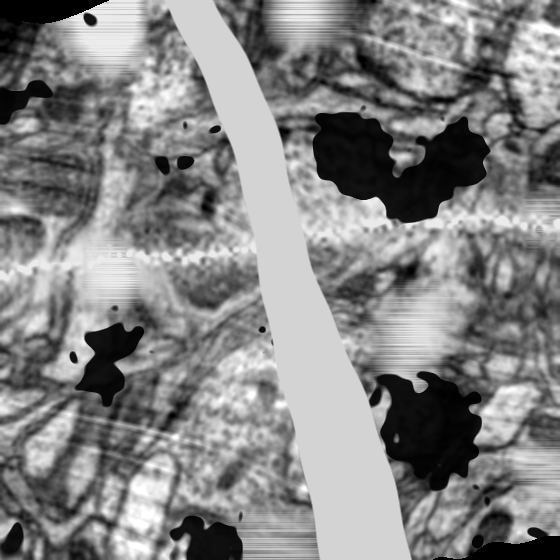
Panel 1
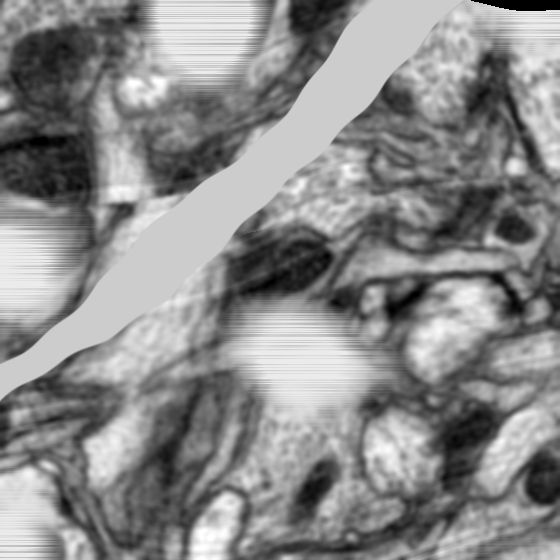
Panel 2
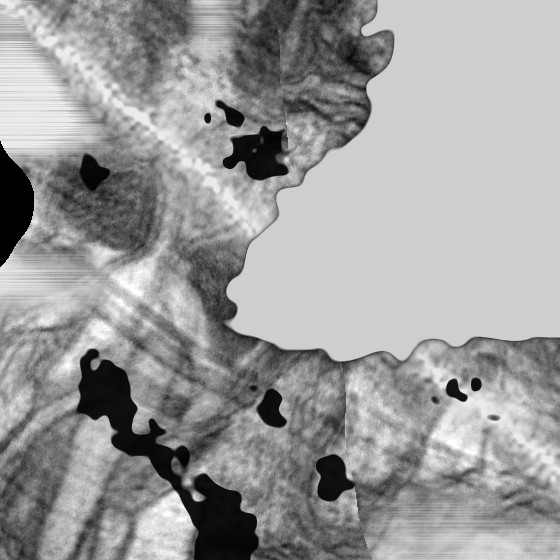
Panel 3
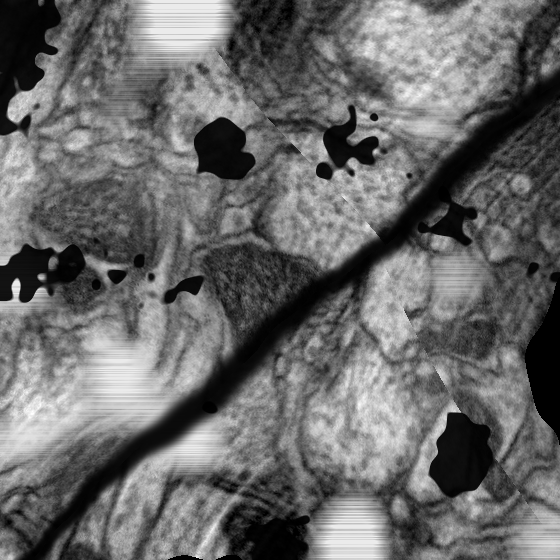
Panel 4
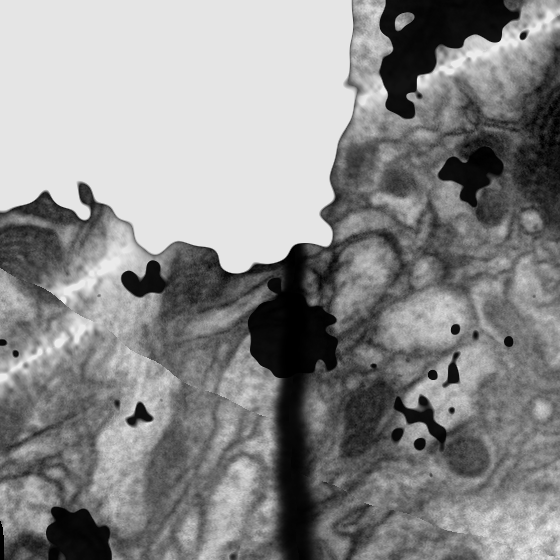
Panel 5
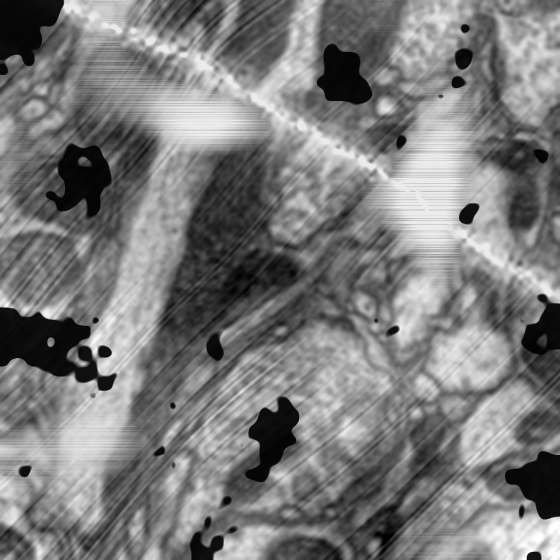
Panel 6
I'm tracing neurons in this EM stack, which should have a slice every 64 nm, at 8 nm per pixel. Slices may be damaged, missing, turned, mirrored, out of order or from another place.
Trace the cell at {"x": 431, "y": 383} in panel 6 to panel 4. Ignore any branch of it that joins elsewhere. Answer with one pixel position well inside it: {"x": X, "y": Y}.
{"x": 423, "y": 321}

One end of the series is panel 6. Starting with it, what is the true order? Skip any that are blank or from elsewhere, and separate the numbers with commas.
6, 5, 2, 1, 3, 4

